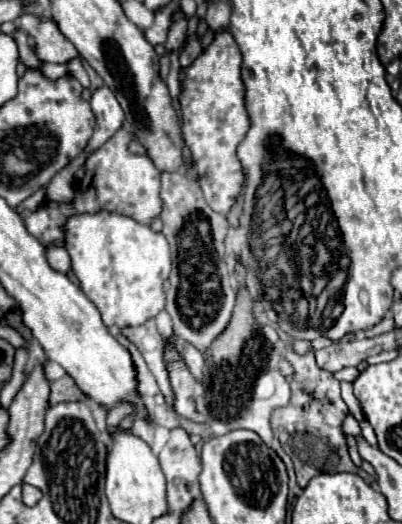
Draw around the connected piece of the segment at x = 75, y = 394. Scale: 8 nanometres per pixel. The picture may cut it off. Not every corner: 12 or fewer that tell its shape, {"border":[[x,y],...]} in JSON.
{"border":[[70,375],[50,385],[50,405],[86,401]]}

